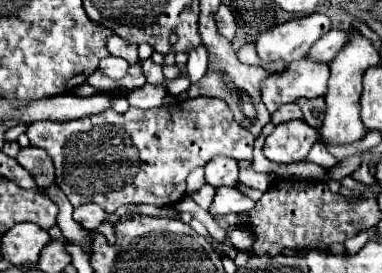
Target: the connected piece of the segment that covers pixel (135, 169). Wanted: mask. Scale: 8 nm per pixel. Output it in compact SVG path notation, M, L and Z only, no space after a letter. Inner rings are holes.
M207 95L157 109L129 107L129 111L123 115L107 109L103 113L71 121L37 121L27 127L25 135L33 147L47 151L47 155L53 159L57 185L73 203L73 207L95 201L107 213L115 213L117 207L125 203L153 203L159 207L169 207L185 197L185 179L195 167L205 165L215 155L229 155L237 161L251 159L255 139L233 119L233 113L225 101Z

